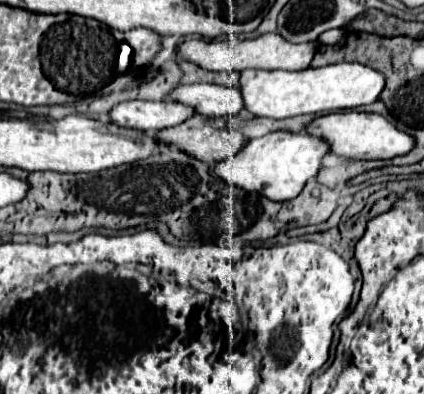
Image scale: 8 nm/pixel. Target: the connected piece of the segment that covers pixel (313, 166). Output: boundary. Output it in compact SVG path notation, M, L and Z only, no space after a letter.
M274 131L260 139L250 139L234 157L218 161L210 167L210 173L228 185L246 189L248 193L258 193L270 197L270 201L290 201L294 199L308 179L314 179L320 171L320 159L328 153L328 143L312 137L308 133L288 133Z

